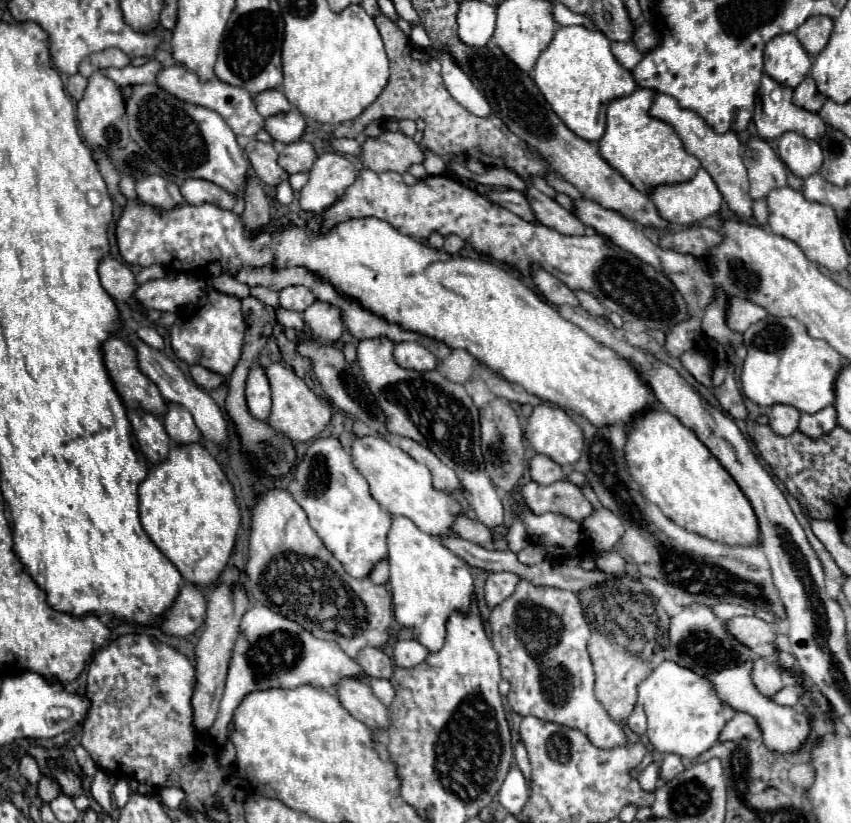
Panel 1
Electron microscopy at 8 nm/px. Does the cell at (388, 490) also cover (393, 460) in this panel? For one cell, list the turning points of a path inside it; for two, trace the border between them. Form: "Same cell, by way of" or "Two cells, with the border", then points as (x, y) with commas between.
Same cell, by way of (388, 475)

